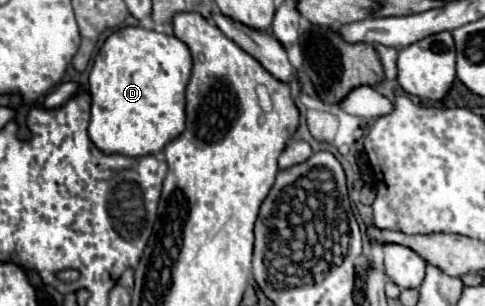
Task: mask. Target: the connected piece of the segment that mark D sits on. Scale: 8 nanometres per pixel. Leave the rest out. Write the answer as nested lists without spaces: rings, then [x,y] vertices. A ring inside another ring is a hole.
[[[122,27],[112,33],[94,59],[89,74],[88,92],[92,97],[92,115],[88,135],[92,143],[106,155],[158,155],[164,145],[184,131],[186,123],[186,85],[190,79],[192,57],[188,47],[174,35],[156,33],[144,27]]]

